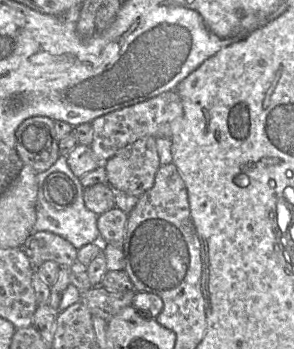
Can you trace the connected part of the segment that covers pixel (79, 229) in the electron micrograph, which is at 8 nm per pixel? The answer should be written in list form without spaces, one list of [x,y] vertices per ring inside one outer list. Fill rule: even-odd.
[[[60,155],[60,157],[50,168],[37,174],[37,180],[38,180],[38,196],[36,205],[36,222],[33,226],[33,233],[38,231],[53,232],[71,242],[77,249],[80,249],[87,244],[98,243],[99,241],[101,241],[101,234],[97,227],[97,219],[99,215],[97,215],[95,212],[89,210],[86,207],[84,201],[85,187],[83,186],[80,178],[77,177],[71,170],[67,162],[67,157]],[[55,172],[65,173],[69,178],[73,180],[77,188],[76,201],[71,207],[65,210],[55,209],[52,205],[49,204],[49,202],[47,202],[44,196],[43,192],[44,180]]]

